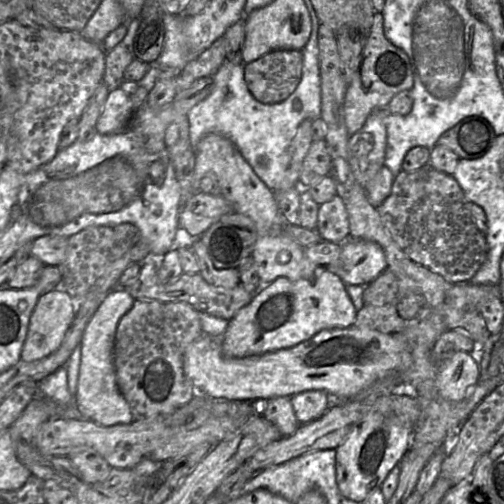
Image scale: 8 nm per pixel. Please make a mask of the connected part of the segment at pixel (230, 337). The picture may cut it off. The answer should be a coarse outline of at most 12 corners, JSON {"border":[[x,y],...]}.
{"border":[[333,272],[278,277],[221,337],[226,357],[291,348],[357,310]]}

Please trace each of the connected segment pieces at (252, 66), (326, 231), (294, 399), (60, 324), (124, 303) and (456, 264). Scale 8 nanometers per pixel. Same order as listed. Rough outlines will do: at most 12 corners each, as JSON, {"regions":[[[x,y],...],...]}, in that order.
{"regions":[[[275,50],[244,64],[263,104],[287,99],[302,77],[301,50]],[[335,195],[318,210],[316,231],[323,241],[349,237],[344,202]],[[323,390],[290,397],[298,422],[319,419],[332,404]],[[59,287],[30,317],[20,360],[39,361],[62,345],[76,300]],[[109,291],[81,342],[73,402],[86,420],[130,424],[113,360],[135,299]],[[453,175],[394,177],[376,209],[412,261],[470,281],[486,236]]]}

